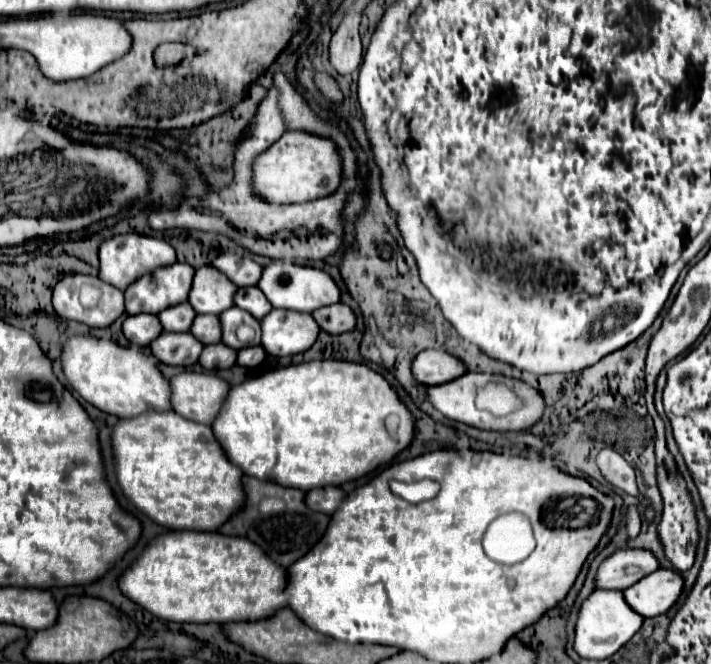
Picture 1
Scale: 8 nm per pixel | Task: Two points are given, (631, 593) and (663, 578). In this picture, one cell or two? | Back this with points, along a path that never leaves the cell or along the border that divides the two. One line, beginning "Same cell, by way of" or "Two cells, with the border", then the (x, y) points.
Same cell, by way of (631, 596), (638, 602)

